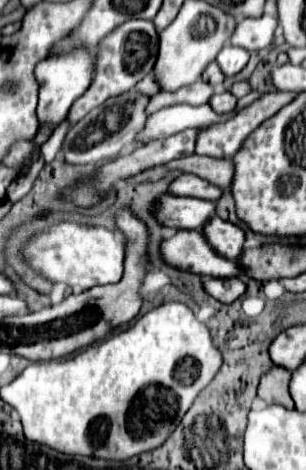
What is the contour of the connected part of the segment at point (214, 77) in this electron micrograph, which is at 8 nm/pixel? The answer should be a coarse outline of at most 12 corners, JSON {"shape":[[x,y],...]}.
{"shape":[[216,61],[206,67],[202,79],[220,87],[224,75]]}

